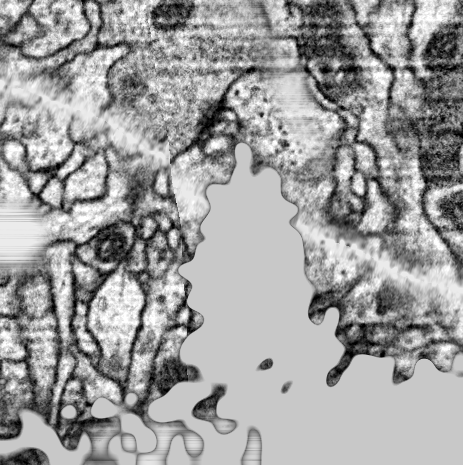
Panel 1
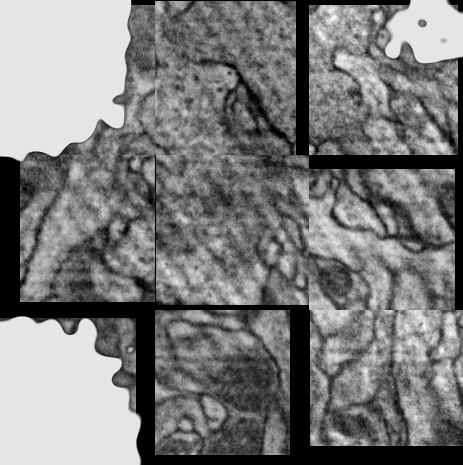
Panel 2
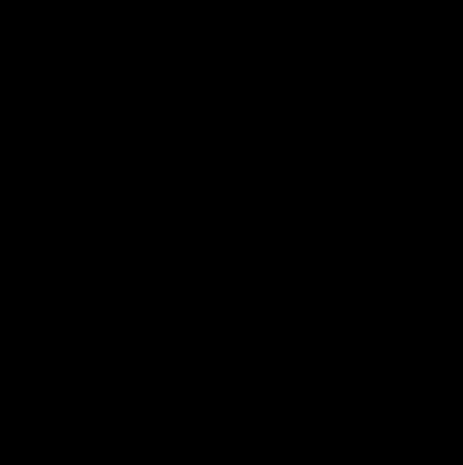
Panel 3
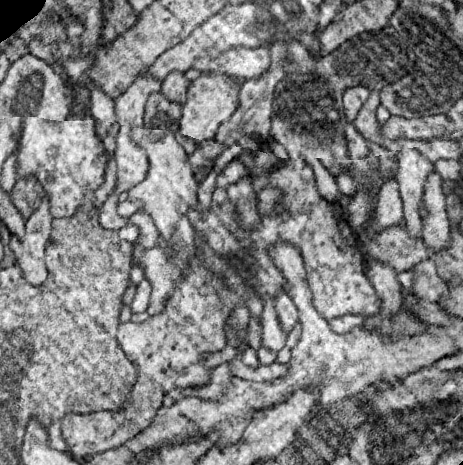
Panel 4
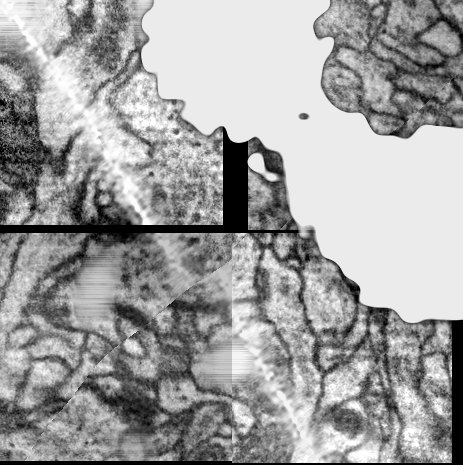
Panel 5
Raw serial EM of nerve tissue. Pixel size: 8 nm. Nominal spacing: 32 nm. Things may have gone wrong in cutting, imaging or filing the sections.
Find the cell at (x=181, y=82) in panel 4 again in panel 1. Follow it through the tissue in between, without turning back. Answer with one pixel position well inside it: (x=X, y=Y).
(x=85, y=276)

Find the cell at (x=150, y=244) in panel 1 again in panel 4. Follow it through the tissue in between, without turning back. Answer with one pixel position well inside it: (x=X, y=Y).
(x=233, y=172)

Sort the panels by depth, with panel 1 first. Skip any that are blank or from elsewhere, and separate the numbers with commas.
1, 5, 2, 4

